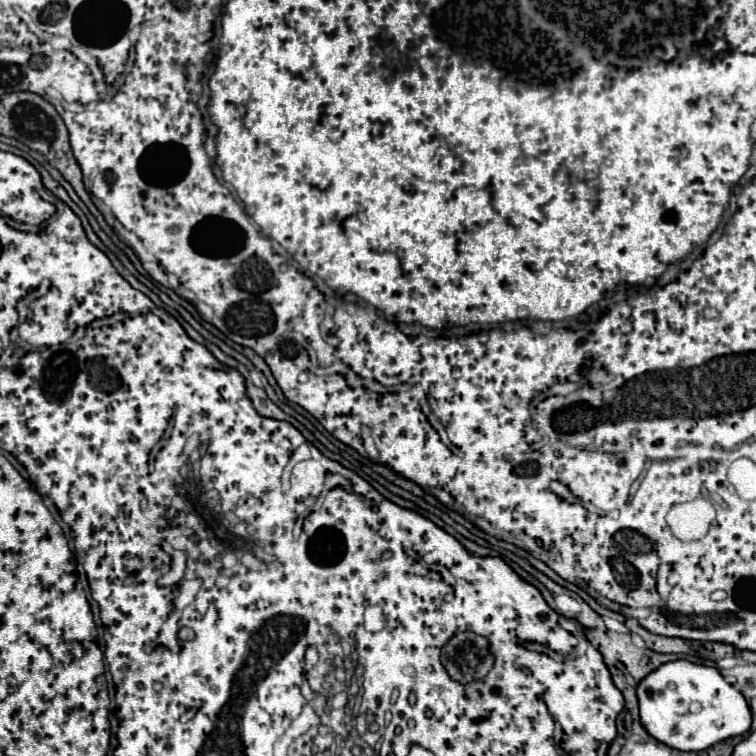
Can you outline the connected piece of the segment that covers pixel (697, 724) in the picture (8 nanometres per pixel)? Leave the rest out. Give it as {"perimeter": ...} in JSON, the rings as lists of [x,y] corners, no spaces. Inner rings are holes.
{"perimeter":[[[670,661],[652,671],[638,685],[638,701],[646,731],[654,739],[680,751],[708,749],[728,737],[744,735],[752,723],[752,713],[742,693],[726,683],[716,667],[690,661]]]}

